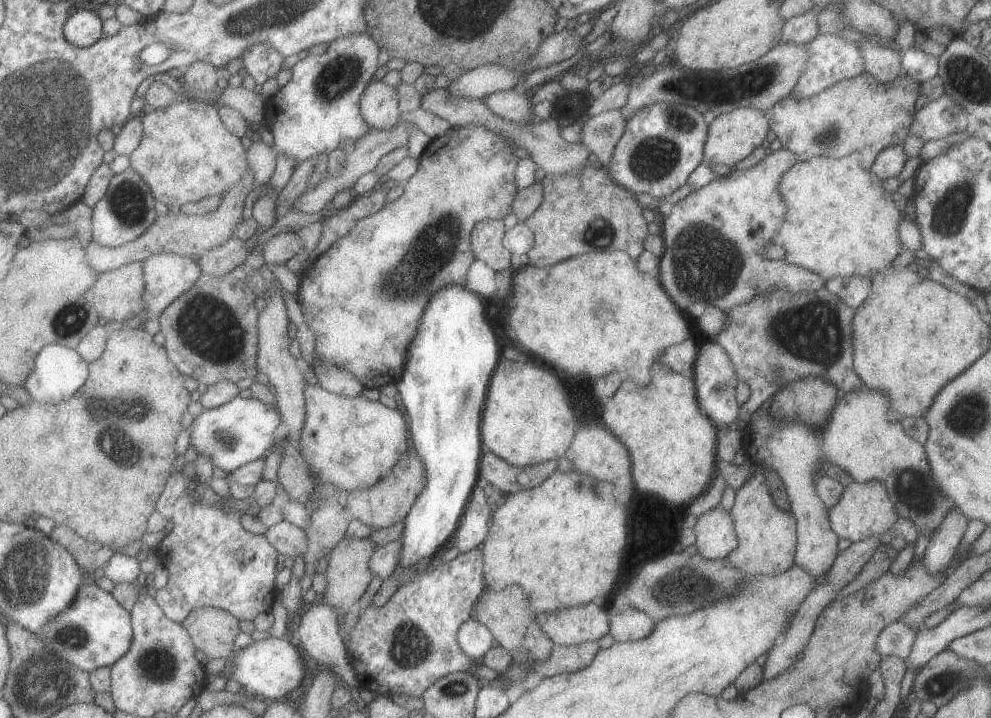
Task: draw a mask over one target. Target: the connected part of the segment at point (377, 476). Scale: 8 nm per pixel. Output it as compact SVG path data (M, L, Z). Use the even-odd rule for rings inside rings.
M319 383L308 384L306 396L309 421L299 449L312 473L328 484L334 482L345 496L377 486L409 454L412 431L404 409L390 408L381 401L374 402L365 394L358 398L336 395Z

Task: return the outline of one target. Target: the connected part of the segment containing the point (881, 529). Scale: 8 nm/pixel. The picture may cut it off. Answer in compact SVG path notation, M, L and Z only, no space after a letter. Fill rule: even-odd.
M854 481L848 484L844 487L842 498L838 504L834 504L828 509L828 522L830 522L830 528L834 530L834 534L839 539L850 540L852 543L872 536L884 535L898 519L896 505L893 503L888 488L878 481L864 482L863 484Z

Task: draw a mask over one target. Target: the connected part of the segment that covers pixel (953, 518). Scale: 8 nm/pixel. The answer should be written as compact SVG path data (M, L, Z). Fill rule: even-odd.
M956 507L938 526L924 552L922 562L930 574L944 574L966 532L968 518Z

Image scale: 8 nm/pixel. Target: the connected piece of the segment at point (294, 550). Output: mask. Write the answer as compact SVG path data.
M283 521L270 527L265 534L277 547L277 550L286 557L306 557L309 550L309 540L307 532L300 526L290 521Z

